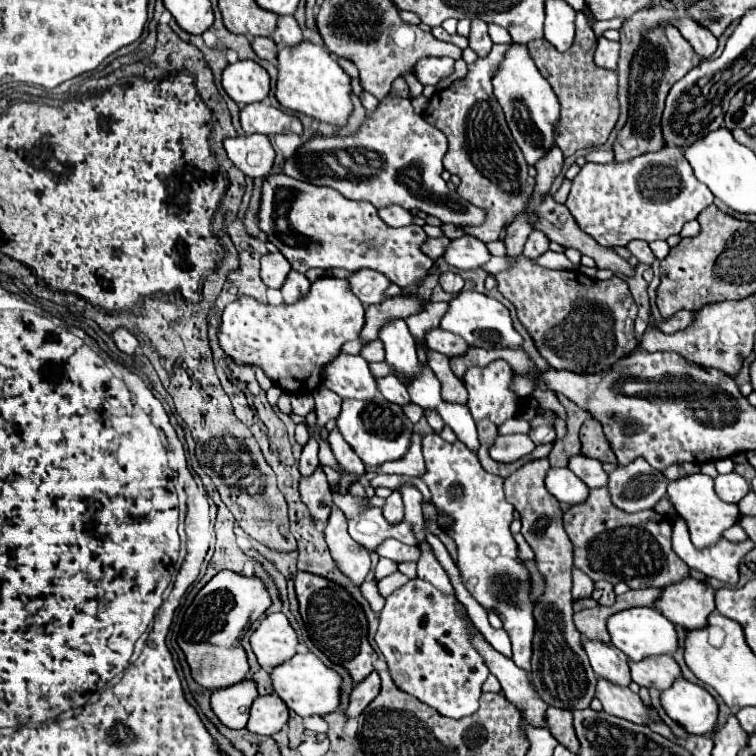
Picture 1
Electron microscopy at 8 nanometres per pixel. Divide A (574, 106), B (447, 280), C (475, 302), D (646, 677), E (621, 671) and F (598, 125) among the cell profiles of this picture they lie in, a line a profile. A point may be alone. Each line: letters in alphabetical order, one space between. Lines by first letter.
A F
B
C
D
E

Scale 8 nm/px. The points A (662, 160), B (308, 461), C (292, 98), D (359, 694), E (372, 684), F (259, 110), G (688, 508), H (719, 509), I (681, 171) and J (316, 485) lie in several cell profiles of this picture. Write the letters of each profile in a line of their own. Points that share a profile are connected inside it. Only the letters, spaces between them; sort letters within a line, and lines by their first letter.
A I
B
C
D E
F
G H
J

